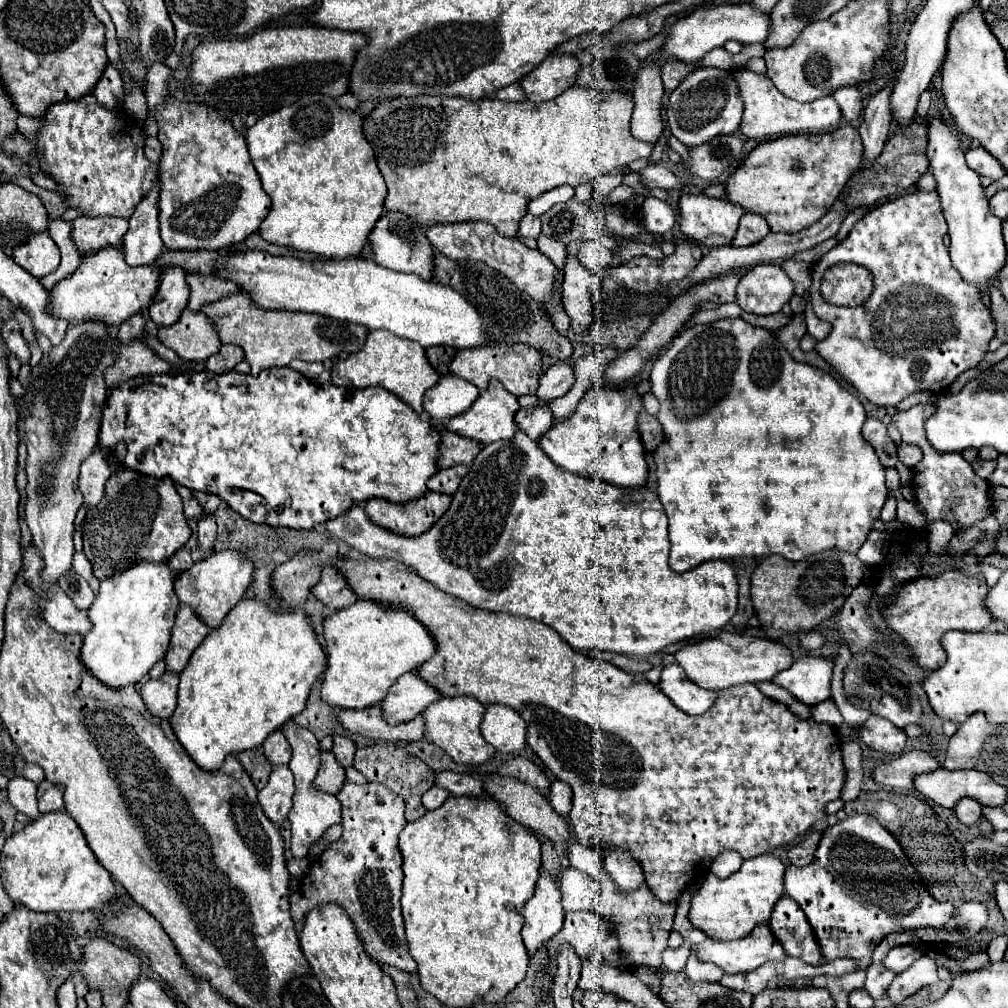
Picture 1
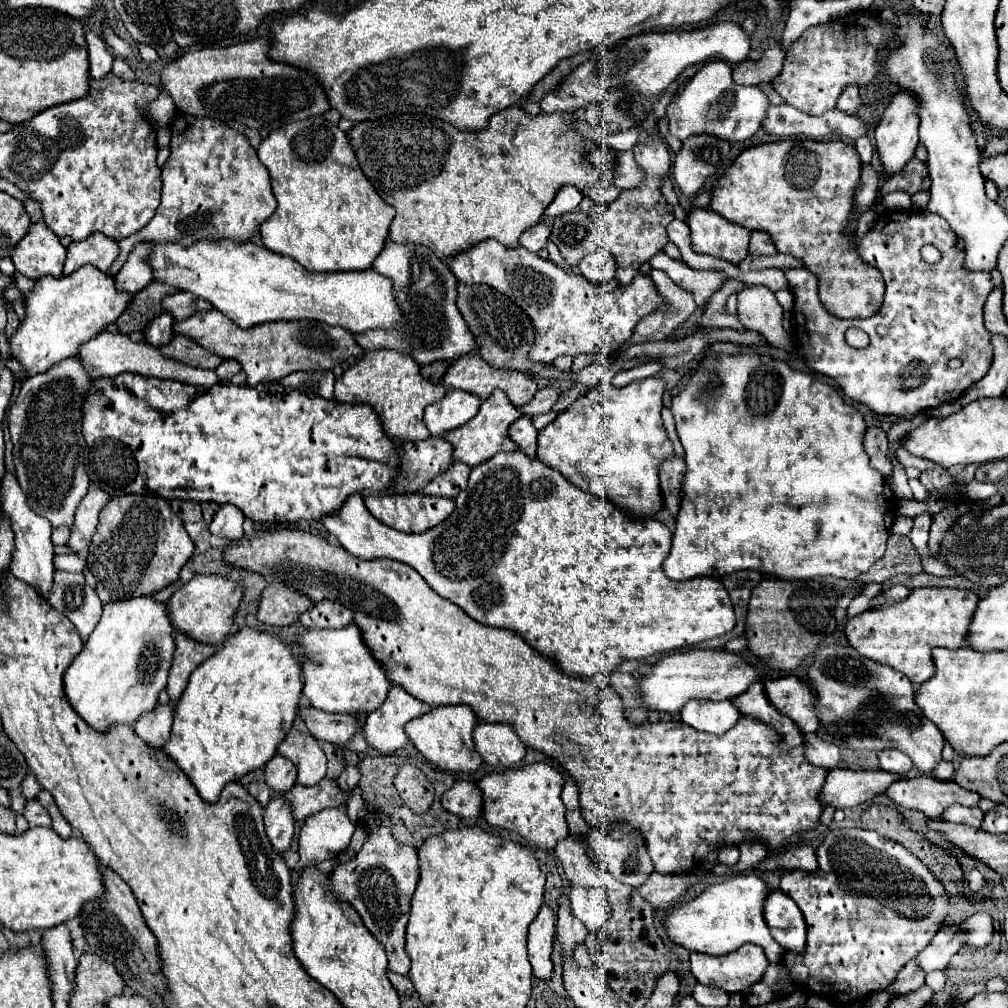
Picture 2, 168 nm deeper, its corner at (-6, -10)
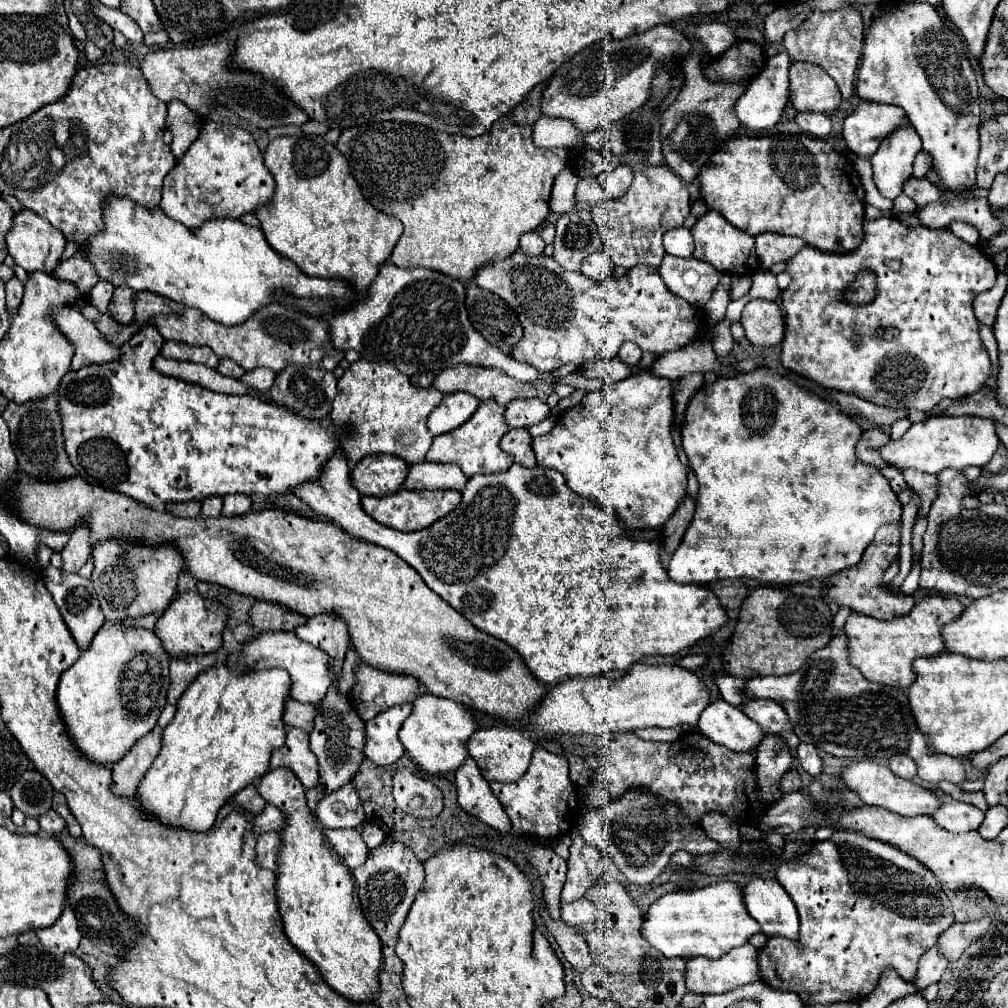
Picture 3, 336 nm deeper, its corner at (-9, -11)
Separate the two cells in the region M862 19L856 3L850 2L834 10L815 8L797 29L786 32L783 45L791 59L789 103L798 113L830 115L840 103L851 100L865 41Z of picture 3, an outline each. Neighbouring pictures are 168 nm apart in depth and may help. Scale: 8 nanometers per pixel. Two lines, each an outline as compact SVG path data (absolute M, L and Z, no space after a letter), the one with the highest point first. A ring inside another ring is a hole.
M854 2L834 10L815 8L797 29L786 32L783 40L785 52L790 56L791 62L808 62L822 67L830 77L834 78L844 102L849 102L851 96L855 94L857 68L865 41L865 23L862 19L862 14Z
M793 61L789 69L792 107L802 114L832 114L832 109L843 104L840 90L822 67L813 63Z

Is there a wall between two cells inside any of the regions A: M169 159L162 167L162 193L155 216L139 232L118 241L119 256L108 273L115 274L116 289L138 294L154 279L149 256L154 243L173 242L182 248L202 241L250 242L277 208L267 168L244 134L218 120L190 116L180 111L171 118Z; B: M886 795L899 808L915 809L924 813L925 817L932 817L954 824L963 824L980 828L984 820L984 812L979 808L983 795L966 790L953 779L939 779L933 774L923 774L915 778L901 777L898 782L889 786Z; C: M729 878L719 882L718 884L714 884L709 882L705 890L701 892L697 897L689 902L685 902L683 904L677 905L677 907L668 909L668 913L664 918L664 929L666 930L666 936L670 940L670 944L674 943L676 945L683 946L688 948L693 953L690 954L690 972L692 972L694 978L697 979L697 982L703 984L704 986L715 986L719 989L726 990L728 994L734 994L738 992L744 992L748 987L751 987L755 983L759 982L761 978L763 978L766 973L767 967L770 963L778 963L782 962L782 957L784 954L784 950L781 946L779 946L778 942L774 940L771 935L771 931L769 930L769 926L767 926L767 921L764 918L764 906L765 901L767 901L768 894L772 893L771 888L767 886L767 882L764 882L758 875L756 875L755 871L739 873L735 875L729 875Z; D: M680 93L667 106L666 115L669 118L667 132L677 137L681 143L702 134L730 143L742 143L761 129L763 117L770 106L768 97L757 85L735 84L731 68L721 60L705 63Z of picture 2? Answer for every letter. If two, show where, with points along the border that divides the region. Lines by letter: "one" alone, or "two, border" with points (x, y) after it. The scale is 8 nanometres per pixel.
A: two, border (154, 242), (152, 240), (139, 241), (127, 254), (118, 272)
B: two, border (978, 807), (953, 803), (943, 812), (942, 819)
C: two, border (693, 952), (721, 956), (749, 942), (758, 944), (764, 950), (766, 958), (770, 962)
D: one

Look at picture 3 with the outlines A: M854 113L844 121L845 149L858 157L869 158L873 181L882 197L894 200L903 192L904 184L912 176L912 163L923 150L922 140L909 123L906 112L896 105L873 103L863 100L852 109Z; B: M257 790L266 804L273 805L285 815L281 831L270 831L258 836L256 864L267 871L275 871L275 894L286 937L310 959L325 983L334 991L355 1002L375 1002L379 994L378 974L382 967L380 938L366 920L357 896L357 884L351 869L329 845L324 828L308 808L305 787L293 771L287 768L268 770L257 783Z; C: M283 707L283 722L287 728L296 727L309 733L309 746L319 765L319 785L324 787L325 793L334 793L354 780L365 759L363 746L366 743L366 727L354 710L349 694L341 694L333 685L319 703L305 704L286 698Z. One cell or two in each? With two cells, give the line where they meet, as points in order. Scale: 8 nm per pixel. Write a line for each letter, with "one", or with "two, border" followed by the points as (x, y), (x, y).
A: two, border (908, 122), (888, 134), (871, 155), (871, 158)
B: two, border (279, 832), (280, 840), (276, 849), (275, 870)
C: two, border (314, 704), (315, 715), (309, 734)

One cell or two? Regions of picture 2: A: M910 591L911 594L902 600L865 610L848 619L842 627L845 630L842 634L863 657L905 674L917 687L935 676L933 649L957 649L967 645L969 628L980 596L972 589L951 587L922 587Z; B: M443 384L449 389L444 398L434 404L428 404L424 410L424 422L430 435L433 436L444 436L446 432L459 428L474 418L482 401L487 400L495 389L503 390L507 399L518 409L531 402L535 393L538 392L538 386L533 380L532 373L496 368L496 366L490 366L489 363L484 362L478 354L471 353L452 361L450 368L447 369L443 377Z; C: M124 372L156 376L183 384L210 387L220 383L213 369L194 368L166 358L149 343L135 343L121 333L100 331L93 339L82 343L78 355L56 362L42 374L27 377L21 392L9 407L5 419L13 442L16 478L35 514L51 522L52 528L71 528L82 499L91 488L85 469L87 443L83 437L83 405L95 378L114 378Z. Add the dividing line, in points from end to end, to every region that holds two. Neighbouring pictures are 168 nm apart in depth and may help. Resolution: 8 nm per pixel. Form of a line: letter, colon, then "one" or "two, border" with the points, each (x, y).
A: one
B: two, border (449, 390), (451, 388), (458, 388), (470, 391), (481, 401)
C: two, border (78, 354), (82, 366), (94, 378)

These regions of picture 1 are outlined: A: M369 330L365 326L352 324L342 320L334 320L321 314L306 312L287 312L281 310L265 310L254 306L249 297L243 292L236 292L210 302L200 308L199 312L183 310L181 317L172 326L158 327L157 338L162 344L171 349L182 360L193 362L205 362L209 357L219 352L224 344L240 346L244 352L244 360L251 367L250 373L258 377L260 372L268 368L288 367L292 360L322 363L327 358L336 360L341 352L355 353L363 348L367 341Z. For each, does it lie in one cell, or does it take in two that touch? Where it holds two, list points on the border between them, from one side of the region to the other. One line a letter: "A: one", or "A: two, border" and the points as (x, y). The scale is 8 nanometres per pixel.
A: two, border (199, 311), (213, 325), (221, 345)

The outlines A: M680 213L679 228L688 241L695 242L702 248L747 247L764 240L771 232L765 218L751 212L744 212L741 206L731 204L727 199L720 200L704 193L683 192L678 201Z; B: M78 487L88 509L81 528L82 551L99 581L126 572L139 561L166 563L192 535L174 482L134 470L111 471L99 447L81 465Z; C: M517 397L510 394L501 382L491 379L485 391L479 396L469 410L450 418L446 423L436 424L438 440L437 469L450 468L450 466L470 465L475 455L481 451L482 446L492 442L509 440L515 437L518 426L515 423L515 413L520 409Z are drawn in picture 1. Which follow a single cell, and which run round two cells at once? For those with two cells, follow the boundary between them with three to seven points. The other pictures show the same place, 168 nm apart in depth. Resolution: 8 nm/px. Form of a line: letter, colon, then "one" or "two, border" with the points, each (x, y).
A: two, border (744, 212), (738, 221), (738, 228), (732, 239), (732, 244)
B: two, border (112, 471), (104, 483), (103, 496), (93, 507), (88, 509)
C: two, border (446, 423), (445, 426), (449, 430), (469, 437), (482, 445)

